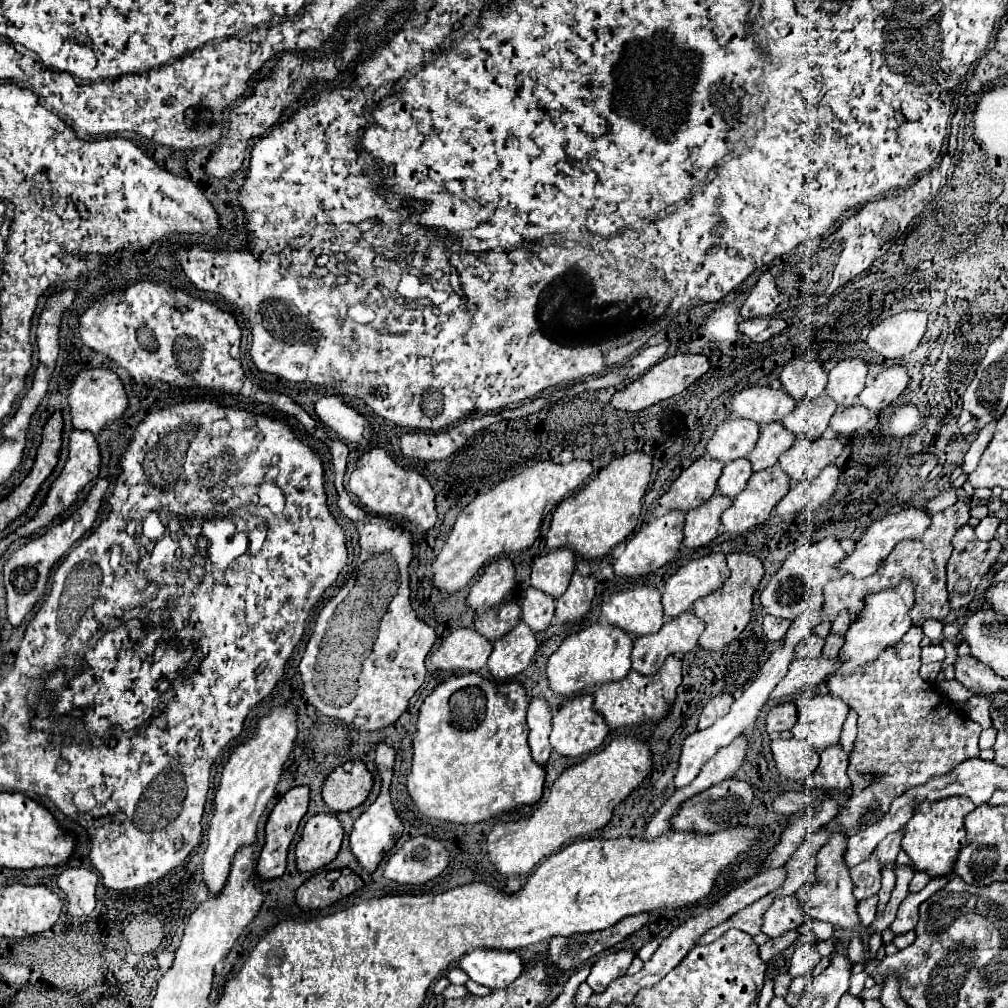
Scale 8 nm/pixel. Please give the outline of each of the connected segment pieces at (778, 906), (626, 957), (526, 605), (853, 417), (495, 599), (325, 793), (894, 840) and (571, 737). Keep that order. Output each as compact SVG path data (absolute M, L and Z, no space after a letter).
M792 895L792 897L778 897L768 913L764 915L764 923L762 923L762 933L766 933L768 937L782 937L786 931L796 929L798 925L804 922L804 909L800 905L800 901Z
M608 951L598 957L598 961L592 965L592 971L586 979L586 983L592 987L594 993L602 993L602 989L608 987L614 979L626 975L632 959L636 957L634 951Z
M528 587L522 599L522 619L532 627L532 631L544 631L554 617L554 599L534 587Z
M852 405L846 409L838 409L834 413L834 417L830 419L830 427L838 433L838 435L850 435L856 429L864 427L870 419L870 413L866 407L862 405Z
M508 557L494 559L486 565L482 577L472 585L466 605L476 613L502 603L514 589L514 565Z
M348 761L328 775L322 787L322 797L332 811L350 811L366 801L372 785L374 779L366 765L362 761Z
M896 831L896 833L890 833L878 847L876 847L876 855L878 859L882 861L882 865L886 863L894 863L896 861L896 855L900 853L900 841L902 841L902 831Z
M590 693L576 695L570 701L566 701L552 719L552 733L550 733L550 745L554 747L556 753L566 755L566 757L580 757L584 753L594 751L600 747L610 733L606 721L600 717L600 713L594 709L594 697Z

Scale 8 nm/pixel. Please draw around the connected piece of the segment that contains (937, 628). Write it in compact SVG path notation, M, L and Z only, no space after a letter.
M922 621L922 631L924 631L924 635L928 635L936 643L940 643L938 641L942 635L942 623L940 621Z

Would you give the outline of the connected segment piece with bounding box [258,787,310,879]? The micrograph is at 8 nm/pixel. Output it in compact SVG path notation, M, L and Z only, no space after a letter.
M294 787L274 805L266 823L266 843L258 859L258 873L262 879L274 879L284 873L292 837L308 811L308 803L310 789Z

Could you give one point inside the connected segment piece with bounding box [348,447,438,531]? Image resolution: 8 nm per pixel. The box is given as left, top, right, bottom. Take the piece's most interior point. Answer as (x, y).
(380, 486)

